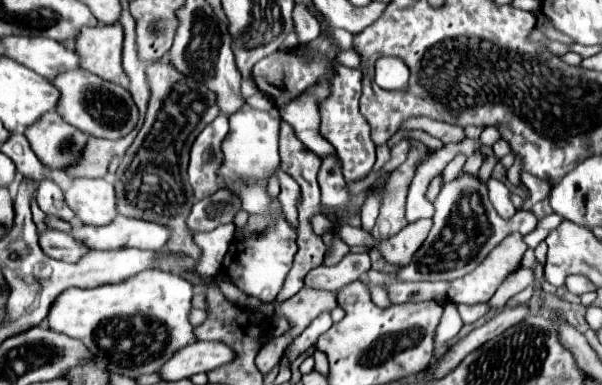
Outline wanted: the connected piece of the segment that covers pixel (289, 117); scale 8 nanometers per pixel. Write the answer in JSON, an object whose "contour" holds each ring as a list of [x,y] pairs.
{"contour":[[[315,86],[291,104],[279,110],[281,118],[289,122],[297,138],[318,156],[335,154],[335,148],[319,134],[319,102],[327,96],[327,86]]]}

